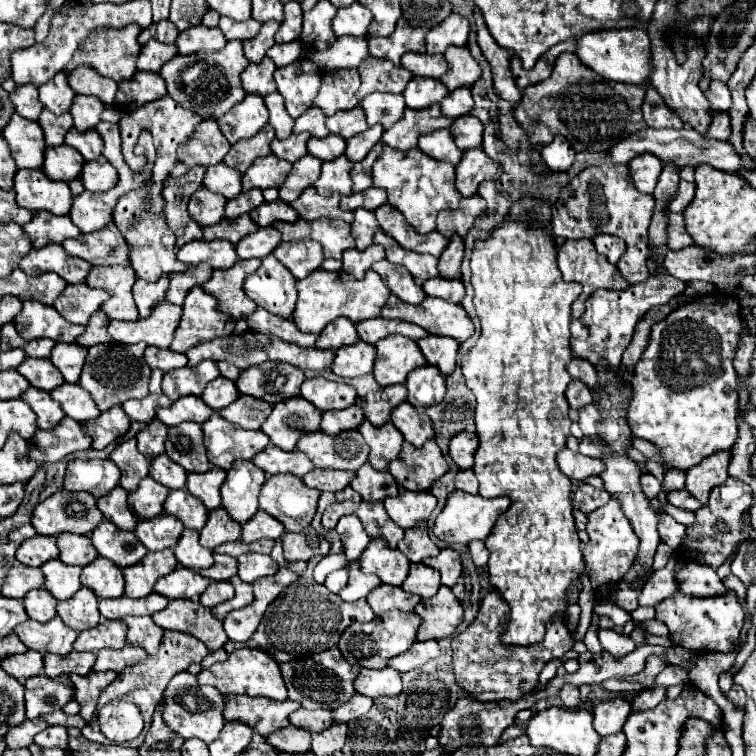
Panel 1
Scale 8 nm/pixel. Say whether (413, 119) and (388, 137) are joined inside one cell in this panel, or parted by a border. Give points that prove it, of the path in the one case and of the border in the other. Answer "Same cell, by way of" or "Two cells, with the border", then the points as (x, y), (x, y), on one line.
Same cell, by way of (401, 130)

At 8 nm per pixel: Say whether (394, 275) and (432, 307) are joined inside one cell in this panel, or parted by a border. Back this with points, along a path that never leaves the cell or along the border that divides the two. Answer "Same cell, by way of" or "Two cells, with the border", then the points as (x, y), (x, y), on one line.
Two cells, with the border (392, 293), (395, 296), (397, 296), (397, 298), (403, 300), (403, 302), (415, 306), (422, 304), (423, 300), (425, 300), (425, 298), (427, 297)

